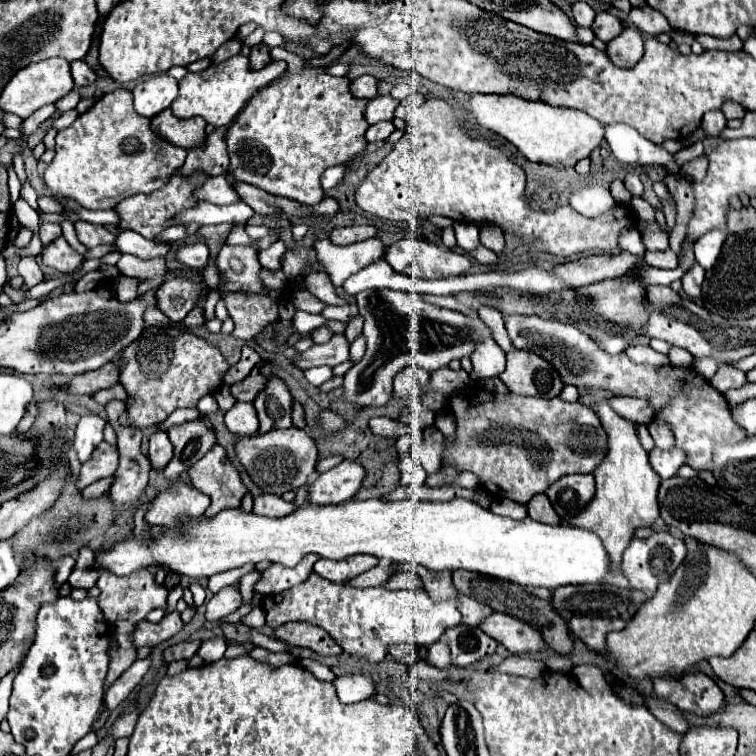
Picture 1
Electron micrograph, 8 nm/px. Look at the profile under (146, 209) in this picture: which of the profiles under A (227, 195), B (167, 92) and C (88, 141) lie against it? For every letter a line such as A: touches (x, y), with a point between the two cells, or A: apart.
A: touches (197, 188)
B: apart
C: touches (150, 191)

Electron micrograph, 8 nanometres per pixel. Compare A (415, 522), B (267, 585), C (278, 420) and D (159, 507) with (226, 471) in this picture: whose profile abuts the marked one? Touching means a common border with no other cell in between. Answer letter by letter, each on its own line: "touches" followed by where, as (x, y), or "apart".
A: touches (220, 511)
B: apart
C: apart
D: touches (206, 494)

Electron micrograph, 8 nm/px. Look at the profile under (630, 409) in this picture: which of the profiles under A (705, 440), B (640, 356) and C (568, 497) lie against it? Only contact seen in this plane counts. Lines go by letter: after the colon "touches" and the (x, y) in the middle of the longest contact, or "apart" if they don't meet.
A: touches (640, 397)
B: apart
C: apart

